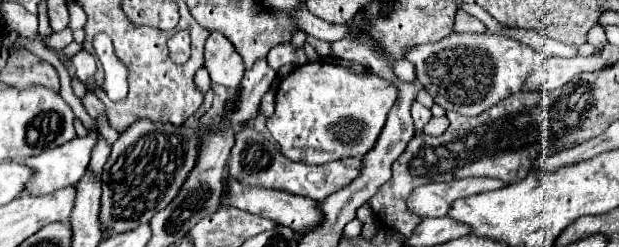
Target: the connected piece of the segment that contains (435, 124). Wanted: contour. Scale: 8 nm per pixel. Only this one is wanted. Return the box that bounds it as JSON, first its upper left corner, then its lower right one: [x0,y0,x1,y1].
[423,116,449,136]

